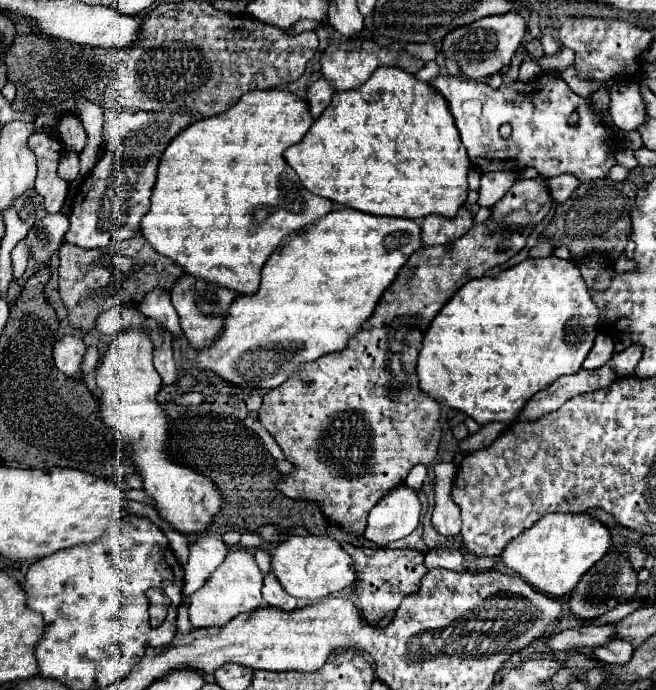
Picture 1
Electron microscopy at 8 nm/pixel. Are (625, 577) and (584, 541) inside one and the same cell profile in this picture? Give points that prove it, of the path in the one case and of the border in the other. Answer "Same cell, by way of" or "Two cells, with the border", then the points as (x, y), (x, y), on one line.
Two cells, with the border (566, 598), (575, 589), (581, 577), (614, 546)

